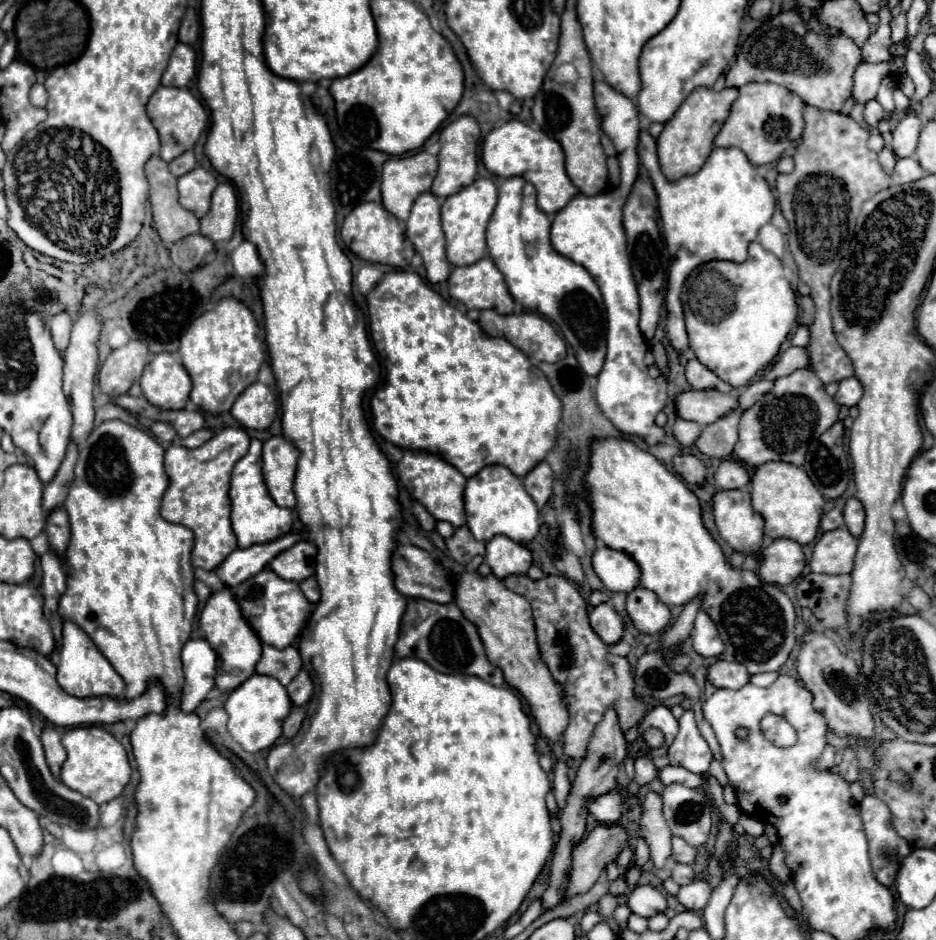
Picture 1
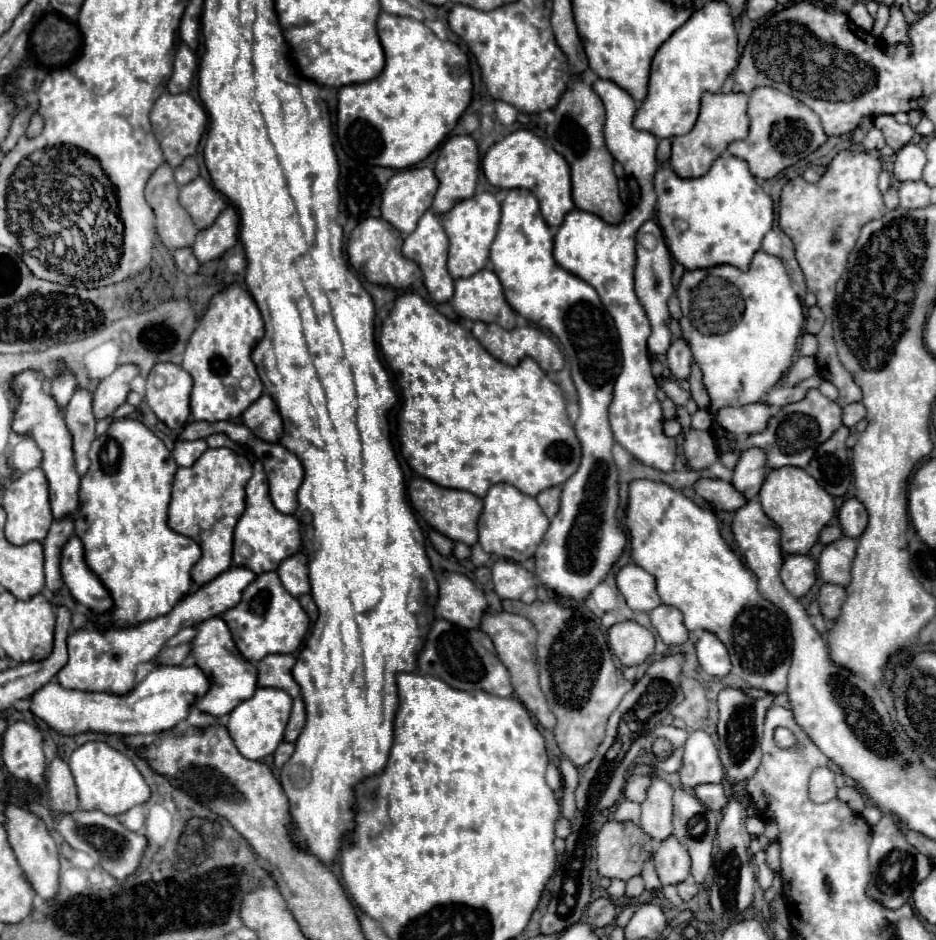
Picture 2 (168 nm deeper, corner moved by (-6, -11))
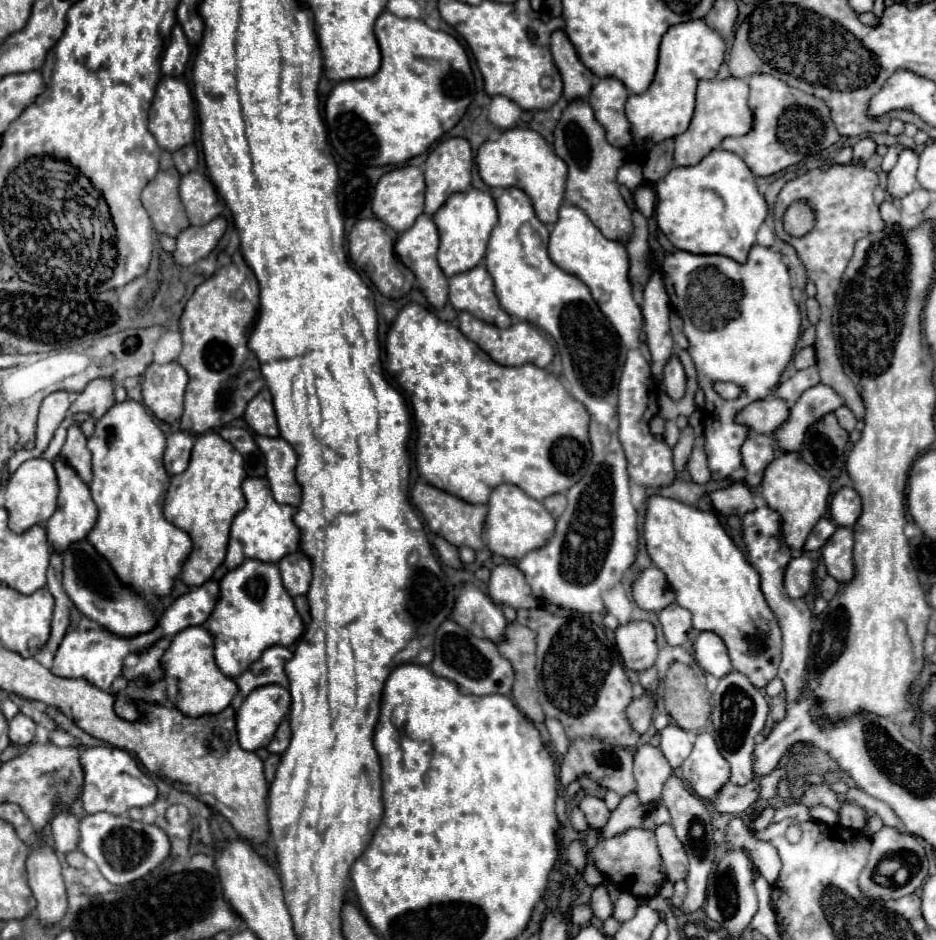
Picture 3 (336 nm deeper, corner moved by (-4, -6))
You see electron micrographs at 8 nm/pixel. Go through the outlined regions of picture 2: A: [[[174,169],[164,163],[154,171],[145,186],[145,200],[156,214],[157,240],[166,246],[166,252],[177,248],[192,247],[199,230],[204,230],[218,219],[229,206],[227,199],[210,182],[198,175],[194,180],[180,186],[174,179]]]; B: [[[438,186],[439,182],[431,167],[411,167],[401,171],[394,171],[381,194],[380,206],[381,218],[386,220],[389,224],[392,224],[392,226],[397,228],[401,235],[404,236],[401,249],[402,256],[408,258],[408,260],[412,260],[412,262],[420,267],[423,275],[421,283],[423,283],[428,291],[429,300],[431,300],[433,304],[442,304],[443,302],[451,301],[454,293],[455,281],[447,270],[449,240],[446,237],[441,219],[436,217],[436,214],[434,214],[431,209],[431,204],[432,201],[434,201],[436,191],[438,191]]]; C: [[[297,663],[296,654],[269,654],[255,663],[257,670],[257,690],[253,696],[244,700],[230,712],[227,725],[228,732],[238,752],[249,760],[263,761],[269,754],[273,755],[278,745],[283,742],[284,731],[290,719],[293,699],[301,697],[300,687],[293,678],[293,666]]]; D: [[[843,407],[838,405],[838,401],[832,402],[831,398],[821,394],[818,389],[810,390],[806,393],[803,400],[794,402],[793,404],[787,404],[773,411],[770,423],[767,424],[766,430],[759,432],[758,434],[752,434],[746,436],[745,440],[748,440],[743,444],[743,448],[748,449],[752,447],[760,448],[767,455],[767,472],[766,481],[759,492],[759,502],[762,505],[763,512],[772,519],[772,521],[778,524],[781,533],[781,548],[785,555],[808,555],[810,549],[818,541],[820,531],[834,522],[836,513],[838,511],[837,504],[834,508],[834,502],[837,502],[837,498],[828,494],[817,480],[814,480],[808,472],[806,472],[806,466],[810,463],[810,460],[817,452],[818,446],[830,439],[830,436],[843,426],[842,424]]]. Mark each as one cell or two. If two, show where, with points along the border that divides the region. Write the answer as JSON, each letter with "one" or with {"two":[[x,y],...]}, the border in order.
{"A":{"two":[[181,186],[178,193],[178,203],[199,229]]},"B":{"two":[[430,209],[417,220],[413,230],[404,236]]},"C":{"two":[[257,687],[277,687],[293,698]]},"D":{"two":[[769,469],[783,465],[794,465],[805,469]]}}

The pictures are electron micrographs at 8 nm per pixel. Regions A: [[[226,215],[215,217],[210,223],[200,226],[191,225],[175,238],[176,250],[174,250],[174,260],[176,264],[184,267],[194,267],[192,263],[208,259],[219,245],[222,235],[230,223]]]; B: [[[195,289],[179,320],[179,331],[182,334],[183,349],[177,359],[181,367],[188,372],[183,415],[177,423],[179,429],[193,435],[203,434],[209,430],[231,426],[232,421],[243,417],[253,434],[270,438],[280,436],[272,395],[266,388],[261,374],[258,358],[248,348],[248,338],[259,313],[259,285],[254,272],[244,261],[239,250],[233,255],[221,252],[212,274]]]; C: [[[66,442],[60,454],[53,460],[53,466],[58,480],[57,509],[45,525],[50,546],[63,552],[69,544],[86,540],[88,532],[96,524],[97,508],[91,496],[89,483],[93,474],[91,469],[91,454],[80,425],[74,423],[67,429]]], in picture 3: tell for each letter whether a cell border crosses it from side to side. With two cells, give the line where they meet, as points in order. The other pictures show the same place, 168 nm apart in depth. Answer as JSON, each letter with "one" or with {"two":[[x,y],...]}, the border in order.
{"A":"one","B":{"two":[[265,386],[247,403],[242,414],[243,416]]},"C":{"two":[[57,457],[62,458],[88,484]]}}

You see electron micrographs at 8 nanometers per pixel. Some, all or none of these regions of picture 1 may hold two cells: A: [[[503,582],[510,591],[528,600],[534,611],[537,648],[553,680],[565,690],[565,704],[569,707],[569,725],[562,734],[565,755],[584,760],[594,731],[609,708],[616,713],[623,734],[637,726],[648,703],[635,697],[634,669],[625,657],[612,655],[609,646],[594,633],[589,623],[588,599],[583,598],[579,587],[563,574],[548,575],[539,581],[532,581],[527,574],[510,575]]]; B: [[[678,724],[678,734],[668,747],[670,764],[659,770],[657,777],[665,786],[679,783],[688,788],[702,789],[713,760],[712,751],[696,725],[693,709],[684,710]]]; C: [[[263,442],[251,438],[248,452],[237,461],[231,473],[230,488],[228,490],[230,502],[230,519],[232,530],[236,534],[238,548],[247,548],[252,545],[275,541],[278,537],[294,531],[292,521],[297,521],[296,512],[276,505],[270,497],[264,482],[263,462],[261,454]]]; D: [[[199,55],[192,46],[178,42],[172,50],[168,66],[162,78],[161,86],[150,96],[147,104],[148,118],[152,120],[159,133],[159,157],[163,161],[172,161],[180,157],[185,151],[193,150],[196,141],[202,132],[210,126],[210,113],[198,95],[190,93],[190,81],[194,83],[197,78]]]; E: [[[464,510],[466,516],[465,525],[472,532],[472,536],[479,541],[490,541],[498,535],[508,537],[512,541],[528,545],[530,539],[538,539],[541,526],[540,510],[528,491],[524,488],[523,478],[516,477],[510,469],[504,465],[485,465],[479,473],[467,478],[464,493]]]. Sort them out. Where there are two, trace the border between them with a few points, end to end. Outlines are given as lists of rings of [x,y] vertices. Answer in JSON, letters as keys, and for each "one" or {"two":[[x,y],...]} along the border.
{"A":"one","B":{"two":[[669,764],[683,766],[696,774],[705,776]]},"C":"one","D":{"two":[[161,86],[175,86],[189,87]]},"E":"one"}

